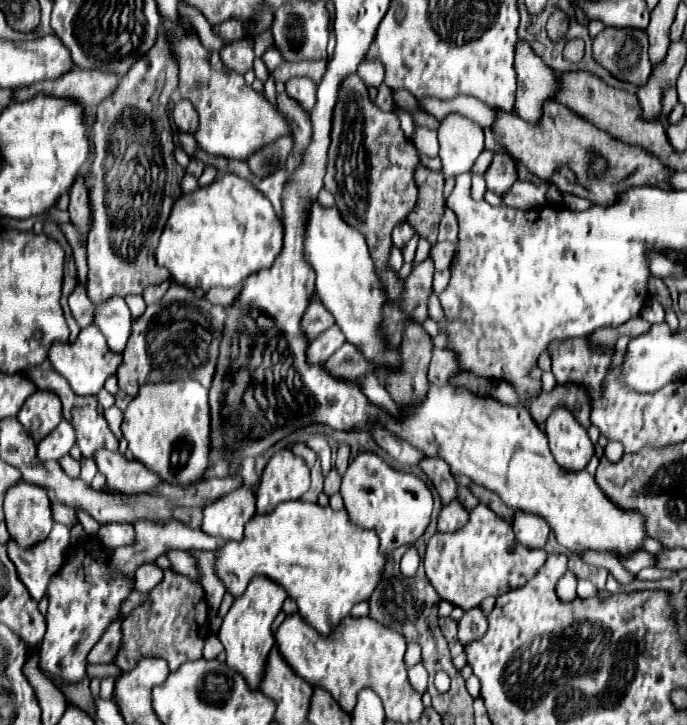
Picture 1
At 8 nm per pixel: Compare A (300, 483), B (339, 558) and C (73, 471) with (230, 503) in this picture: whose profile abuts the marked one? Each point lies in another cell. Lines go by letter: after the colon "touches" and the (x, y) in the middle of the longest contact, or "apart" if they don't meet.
A: touches (255, 502)
B: touches (243, 531)
C: apart

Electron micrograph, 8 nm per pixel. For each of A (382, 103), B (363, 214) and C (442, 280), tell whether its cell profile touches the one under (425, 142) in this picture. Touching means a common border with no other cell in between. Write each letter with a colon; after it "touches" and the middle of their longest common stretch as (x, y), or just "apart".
A: apart
B: touches (415, 148)
C: apart

